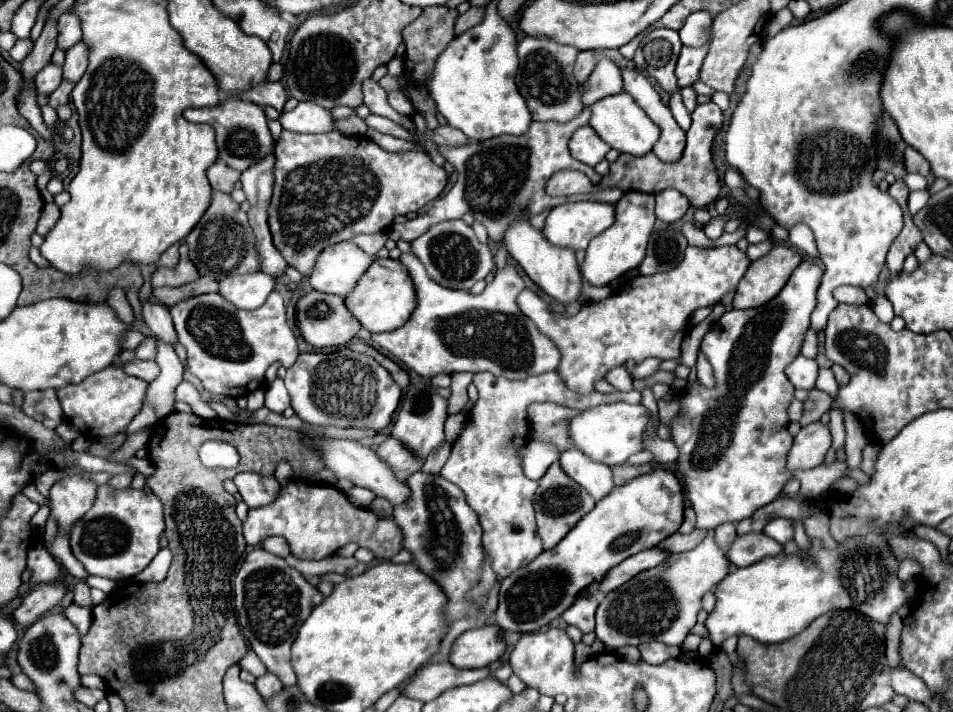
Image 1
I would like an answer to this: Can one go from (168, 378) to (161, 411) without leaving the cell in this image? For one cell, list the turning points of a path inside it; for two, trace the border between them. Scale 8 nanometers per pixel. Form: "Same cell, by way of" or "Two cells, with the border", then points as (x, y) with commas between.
Same cell, by way of (161, 395)

